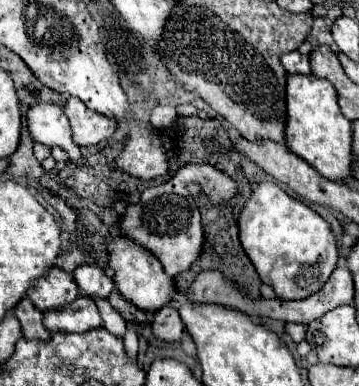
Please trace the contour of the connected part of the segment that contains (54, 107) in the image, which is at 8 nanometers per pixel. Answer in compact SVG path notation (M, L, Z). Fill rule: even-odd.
M41 102L29 108L27 112L27 124L29 124L29 132L31 138L35 142L41 142L45 146L61 146L65 152L77 152L79 156L79 148L73 144L71 140L71 128L69 128L69 120L63 114L63 104L53 104L53 102Z

